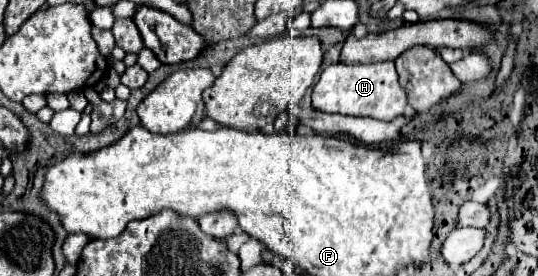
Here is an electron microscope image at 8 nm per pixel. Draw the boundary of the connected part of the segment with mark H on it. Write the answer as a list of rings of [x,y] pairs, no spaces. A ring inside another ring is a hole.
[[[379,61],[367,65],[343,65],[335,63],[325,67],[317,85],[313,87],[313,107],[325,113],[359,115],[391,121],[405,113],[407,93],[399,83],[399,73],[393,61]]]

